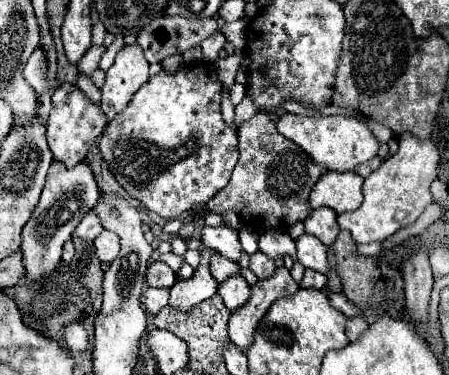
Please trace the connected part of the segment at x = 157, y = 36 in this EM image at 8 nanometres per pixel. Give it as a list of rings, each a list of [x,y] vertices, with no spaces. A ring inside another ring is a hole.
[[[161,17],[139,31],[137,43],[145,51],[149,63],[161,63],[169,55],[197,47],[215,29],[215,19],[187,21],[185,17]]]

